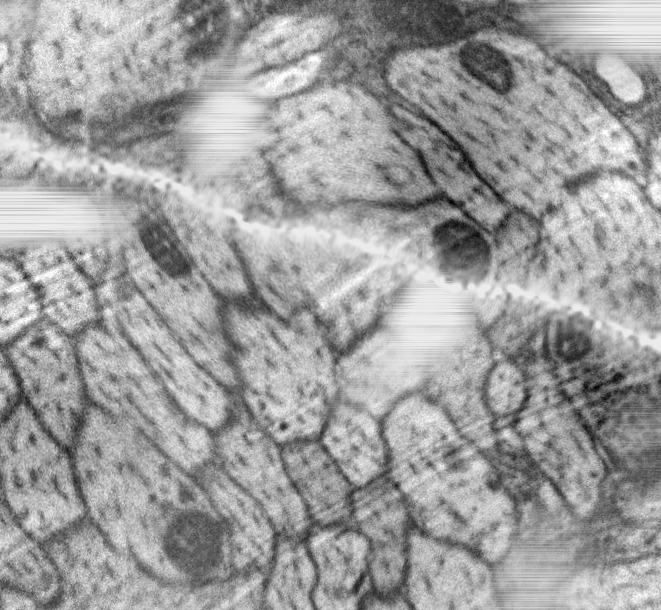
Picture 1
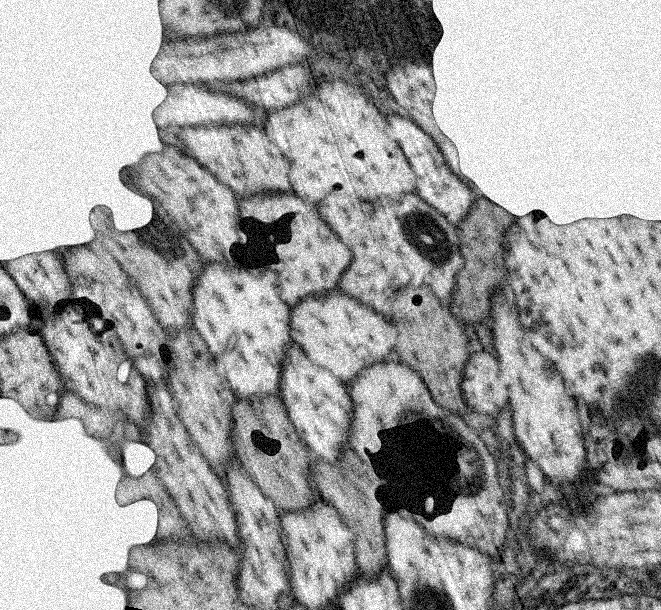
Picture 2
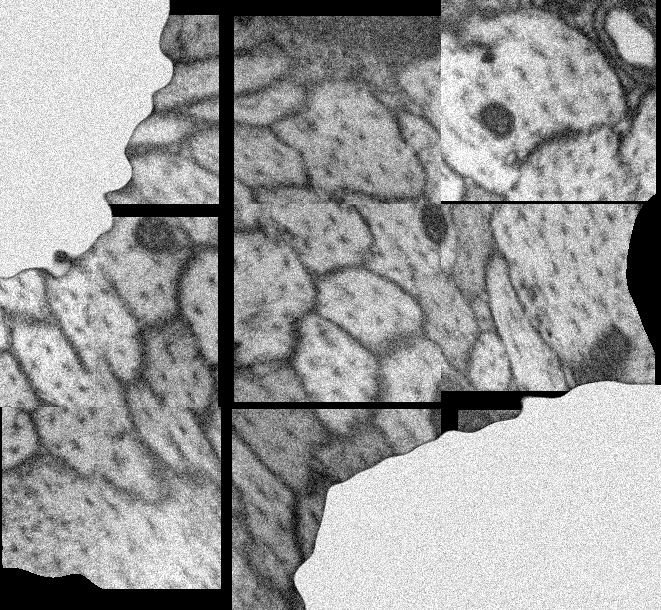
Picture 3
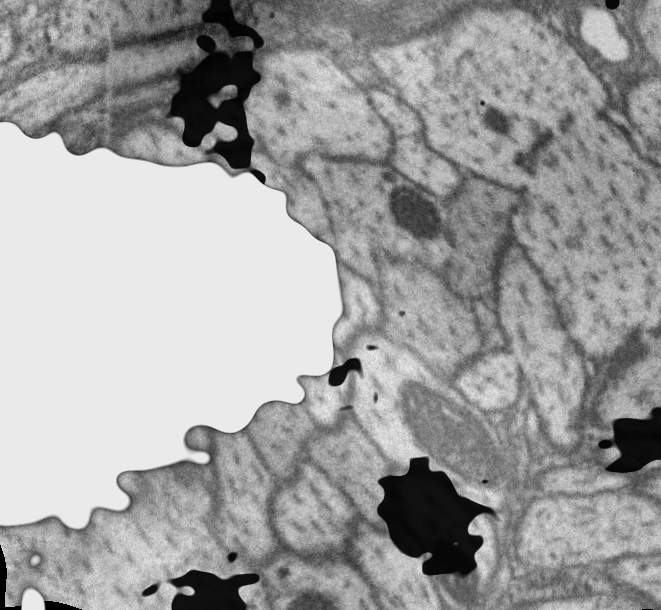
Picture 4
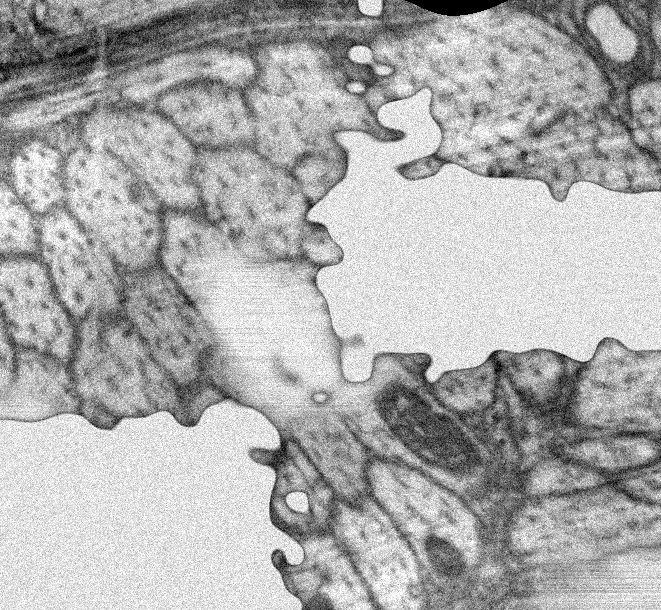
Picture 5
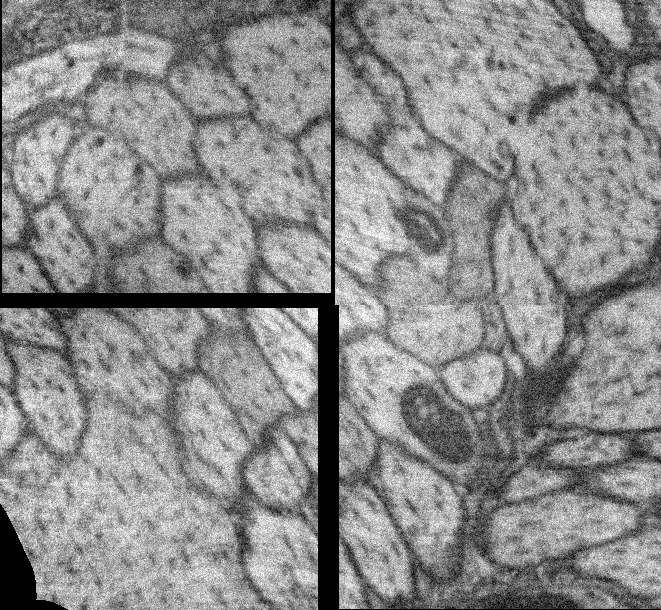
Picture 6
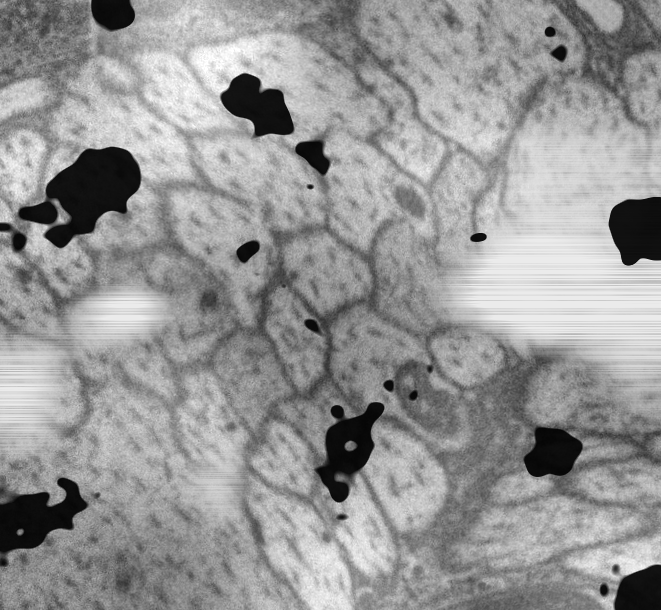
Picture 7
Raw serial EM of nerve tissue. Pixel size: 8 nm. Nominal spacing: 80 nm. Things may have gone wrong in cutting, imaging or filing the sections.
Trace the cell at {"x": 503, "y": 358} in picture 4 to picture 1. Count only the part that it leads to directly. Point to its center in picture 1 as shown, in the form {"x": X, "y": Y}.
{"x": 507, "y": 389}

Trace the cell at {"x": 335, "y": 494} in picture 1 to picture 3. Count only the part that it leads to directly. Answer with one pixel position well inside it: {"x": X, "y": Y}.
{"x": 254, "y": 394}

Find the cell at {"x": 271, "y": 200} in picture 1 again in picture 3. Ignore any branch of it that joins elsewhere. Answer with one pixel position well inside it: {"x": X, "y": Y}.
{"x": 257, "y": 155}

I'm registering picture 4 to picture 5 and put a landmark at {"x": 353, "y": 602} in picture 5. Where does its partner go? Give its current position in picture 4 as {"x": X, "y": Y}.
{"x": 357, "y": 604}

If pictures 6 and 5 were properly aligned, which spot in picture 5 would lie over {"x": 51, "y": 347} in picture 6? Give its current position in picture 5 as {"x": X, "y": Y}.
{"x": 49, "y": 343}

